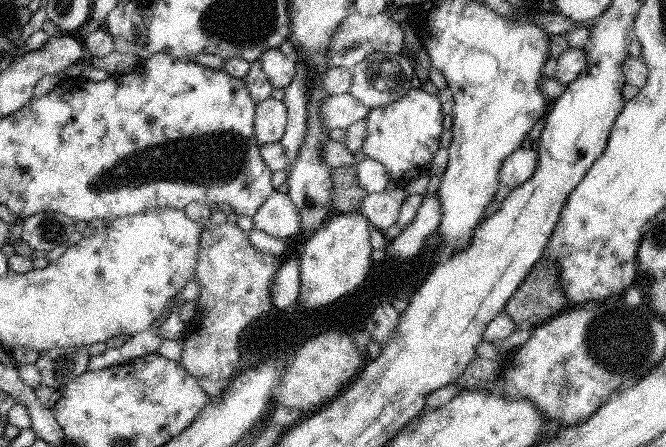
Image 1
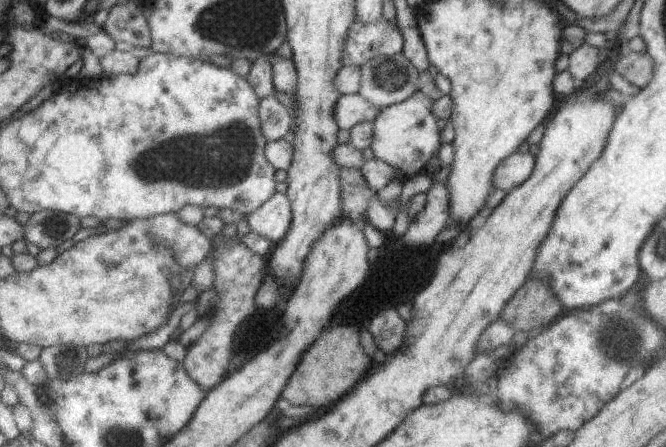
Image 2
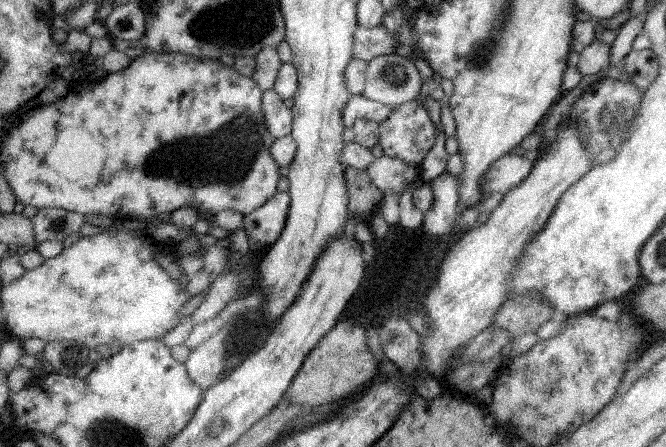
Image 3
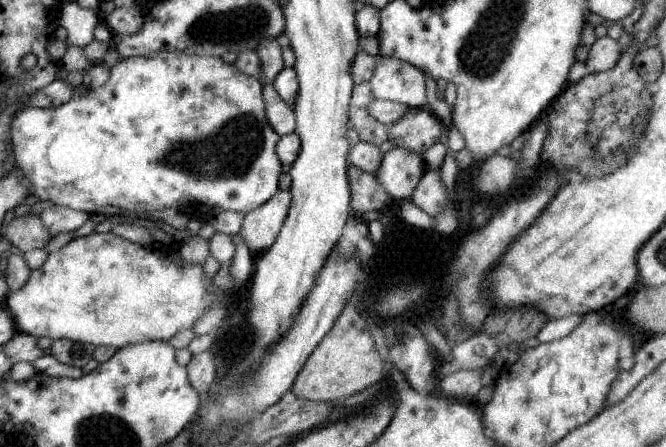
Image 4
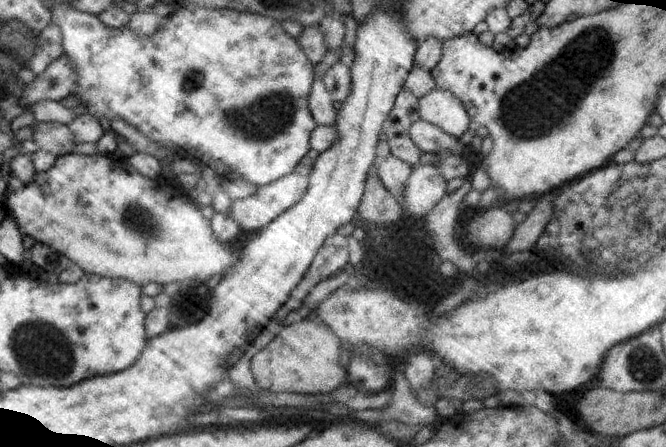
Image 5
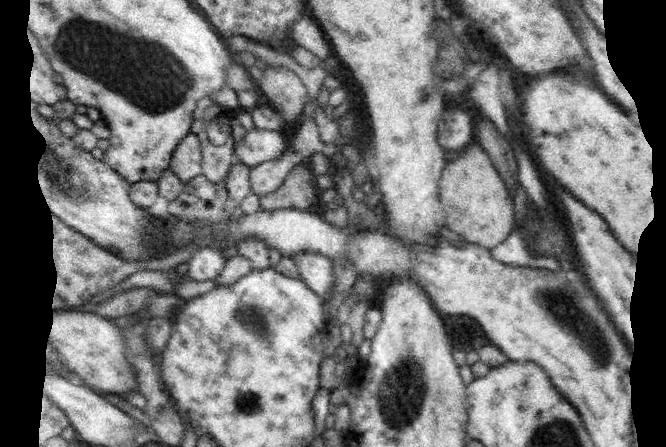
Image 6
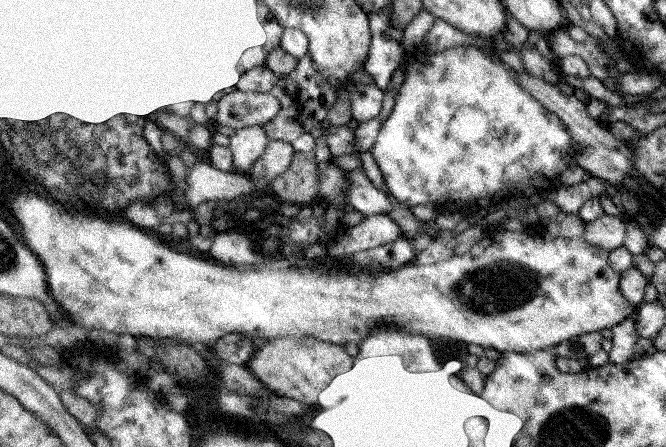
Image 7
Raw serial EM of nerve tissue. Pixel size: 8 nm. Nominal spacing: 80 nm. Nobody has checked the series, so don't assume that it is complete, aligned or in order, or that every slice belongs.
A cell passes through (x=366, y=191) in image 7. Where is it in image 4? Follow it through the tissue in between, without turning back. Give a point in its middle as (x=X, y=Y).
(x=260, y=229)

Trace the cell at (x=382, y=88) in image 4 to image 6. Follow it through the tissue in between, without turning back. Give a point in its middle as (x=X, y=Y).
(x=186, y=163)

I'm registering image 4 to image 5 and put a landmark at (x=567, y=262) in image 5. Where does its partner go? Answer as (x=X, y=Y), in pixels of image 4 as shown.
(x=567, y=183)

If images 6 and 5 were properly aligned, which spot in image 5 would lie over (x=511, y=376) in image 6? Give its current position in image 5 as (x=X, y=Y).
(x=127, y=335)

